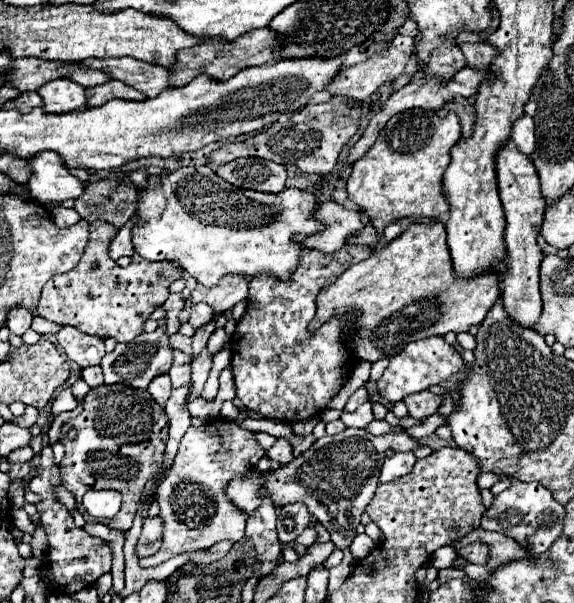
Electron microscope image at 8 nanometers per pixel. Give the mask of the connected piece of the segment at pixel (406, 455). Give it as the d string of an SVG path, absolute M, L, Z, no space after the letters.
M397 452L391 458L385 458L383 468L381 468L381 476L379 476L379 484L385 484L389 480L405 476L413 468L415 460L417 458L413 452Z

